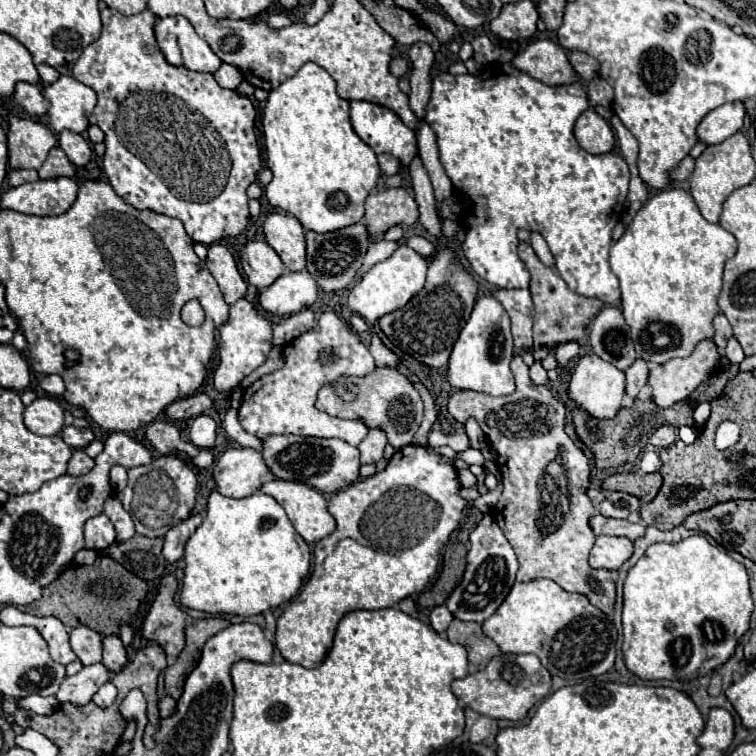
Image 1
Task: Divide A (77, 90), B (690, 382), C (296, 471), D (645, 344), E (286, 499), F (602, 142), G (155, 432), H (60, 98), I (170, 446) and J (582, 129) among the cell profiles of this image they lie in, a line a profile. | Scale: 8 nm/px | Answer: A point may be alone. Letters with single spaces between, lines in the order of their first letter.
A H
B
C
D
E
F J
G I

